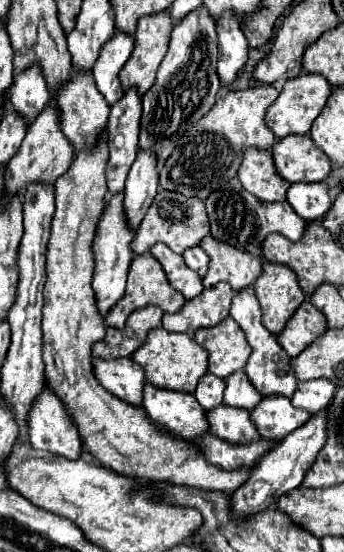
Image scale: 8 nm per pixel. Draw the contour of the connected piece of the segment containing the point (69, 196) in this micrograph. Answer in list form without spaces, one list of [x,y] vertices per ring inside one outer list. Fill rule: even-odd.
[[[106,132],[102,134],[94,150],[80,152],[70,170],[58,178],[54,184],[56,212],[52,220],[52,234],[46,252],[46,272],[48,280],[44,286],[44,308],[42,308],[42,358],[46,386],[62,398],[66,412],[70,412],[72,422],[78,426],[84,450],[104,468],[118,472],[122,476],[154,482],[182,484],[198,490],[218,490],[232,494],[242,486],[252,470],[218,470],[210,466],[194,446],[186,440],[178,440],[162,434],[148,418],[142,406],[130,406],[118,396],[110,394],[94,378],[90,348],[98,338],[104,338],[104,318],[96,310],[92,292],[92,240],[96,236],[98,218],[104,208],[106,198],[106,168],[108,146]]]

